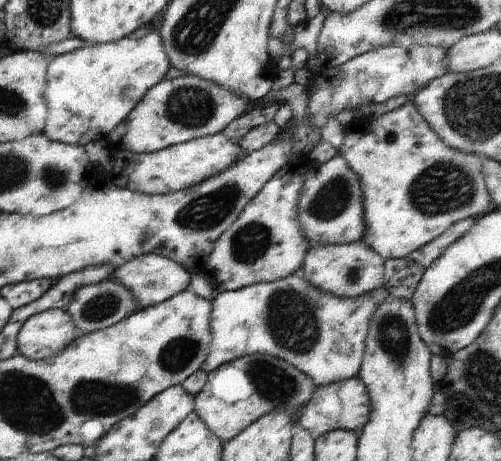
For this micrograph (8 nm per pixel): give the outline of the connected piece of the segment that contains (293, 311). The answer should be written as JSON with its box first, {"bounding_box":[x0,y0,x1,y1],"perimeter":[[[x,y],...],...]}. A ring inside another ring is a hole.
{"bounding_box":[200,273,389,386],"perimeter":[[[298,273],[273,283],[257,283],[237,291],[216,294],[209,323],[211,343],[200,370],[209,373],[229,361],[261,353],[291,363],[317,386],[357,378],[371,315],[375,315],[377,307],[389,295],[387,289],[381,287],[355,299],[335,297],[319,291]],[[345,341],[351,343],[351,357],[337,351]]]}

